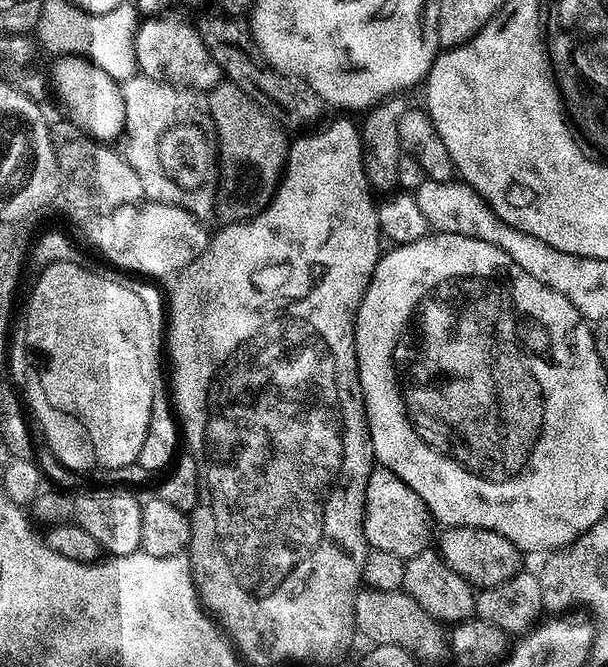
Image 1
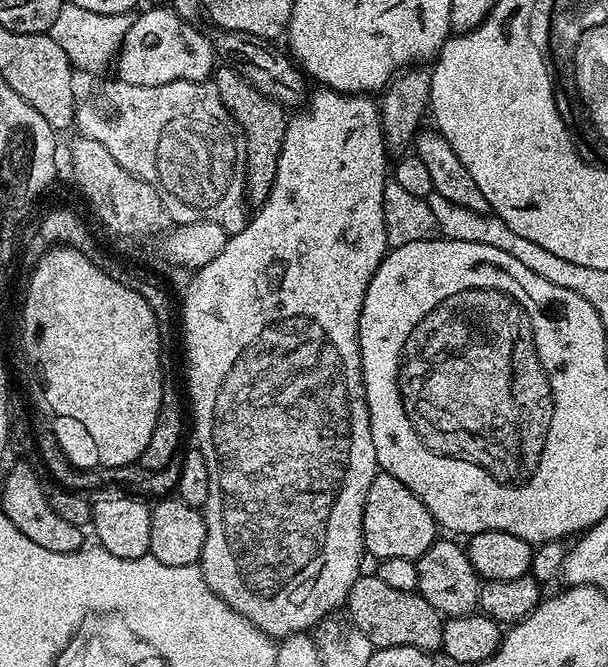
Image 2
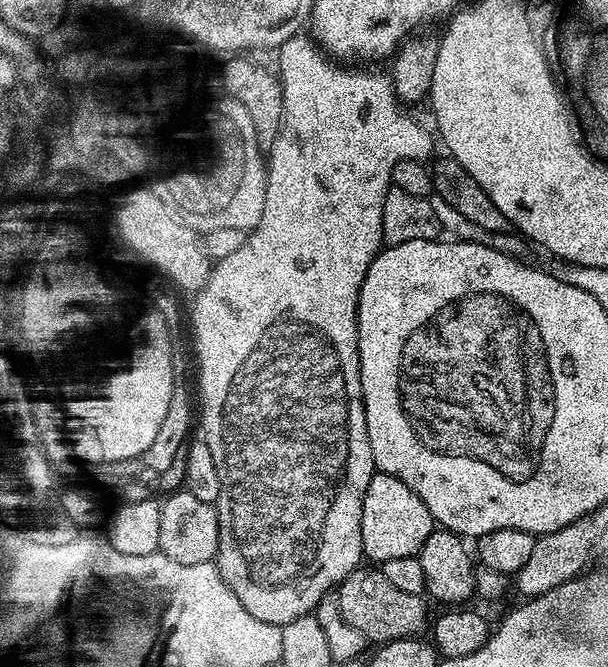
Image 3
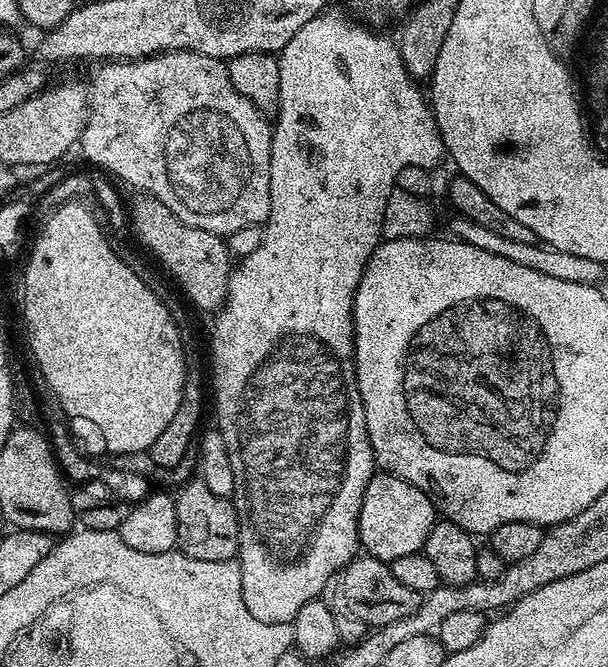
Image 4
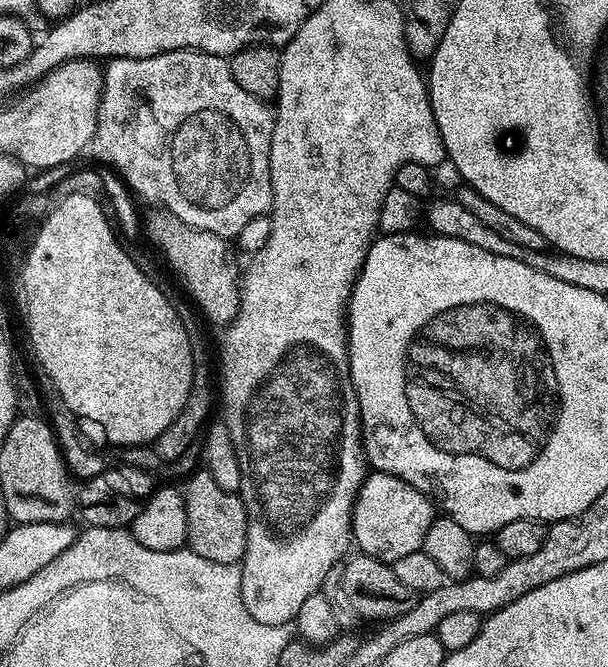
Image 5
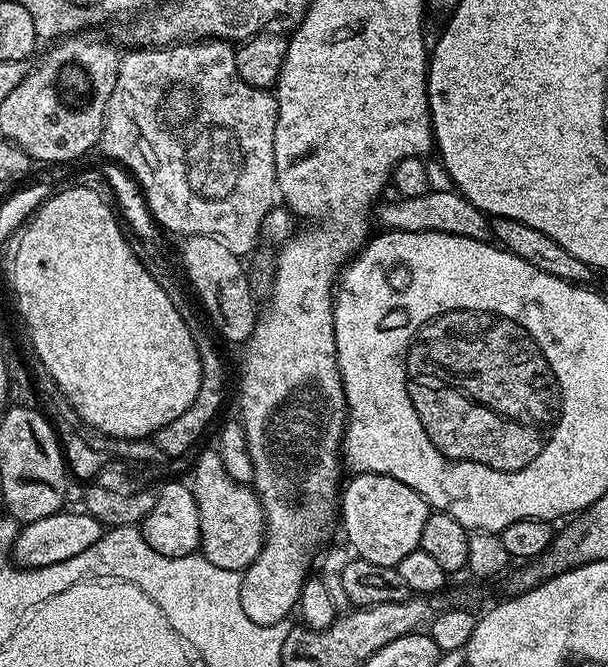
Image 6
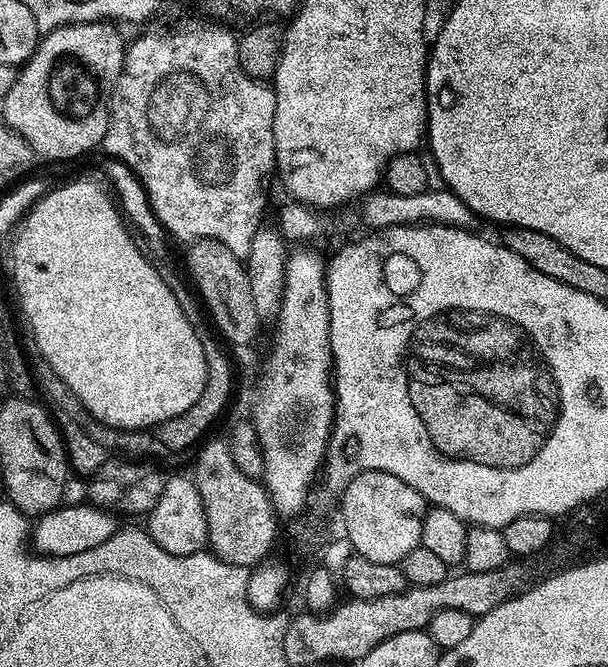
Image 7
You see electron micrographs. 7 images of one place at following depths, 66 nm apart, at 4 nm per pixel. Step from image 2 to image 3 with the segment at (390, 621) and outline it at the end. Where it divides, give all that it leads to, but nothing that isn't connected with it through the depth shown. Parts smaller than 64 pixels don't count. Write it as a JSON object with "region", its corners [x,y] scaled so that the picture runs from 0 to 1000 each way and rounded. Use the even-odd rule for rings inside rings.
{"region":[[[594,849],[571,864],[556,879],[556,889],[559,888],[559,913],[556,922],[564,934],[582,939],[590,948],[600,952],[605,963],[623,969],[627,966],[638,966],[643,960],[668,960],[683,955],[701,937],[704,930],[704,906],[706,901],[697,894],[683,894],[681,891],[668,891],[661,885],[651,883],[650,879],[641,879],[641,873],[633,867],[623,855],[623,850]]]}

